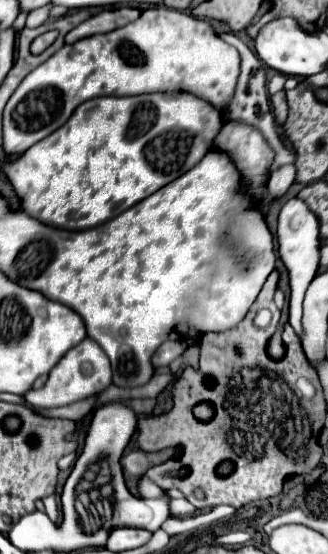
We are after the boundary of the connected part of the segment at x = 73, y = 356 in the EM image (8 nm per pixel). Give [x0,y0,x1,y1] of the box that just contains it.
[24,339,112,409]

